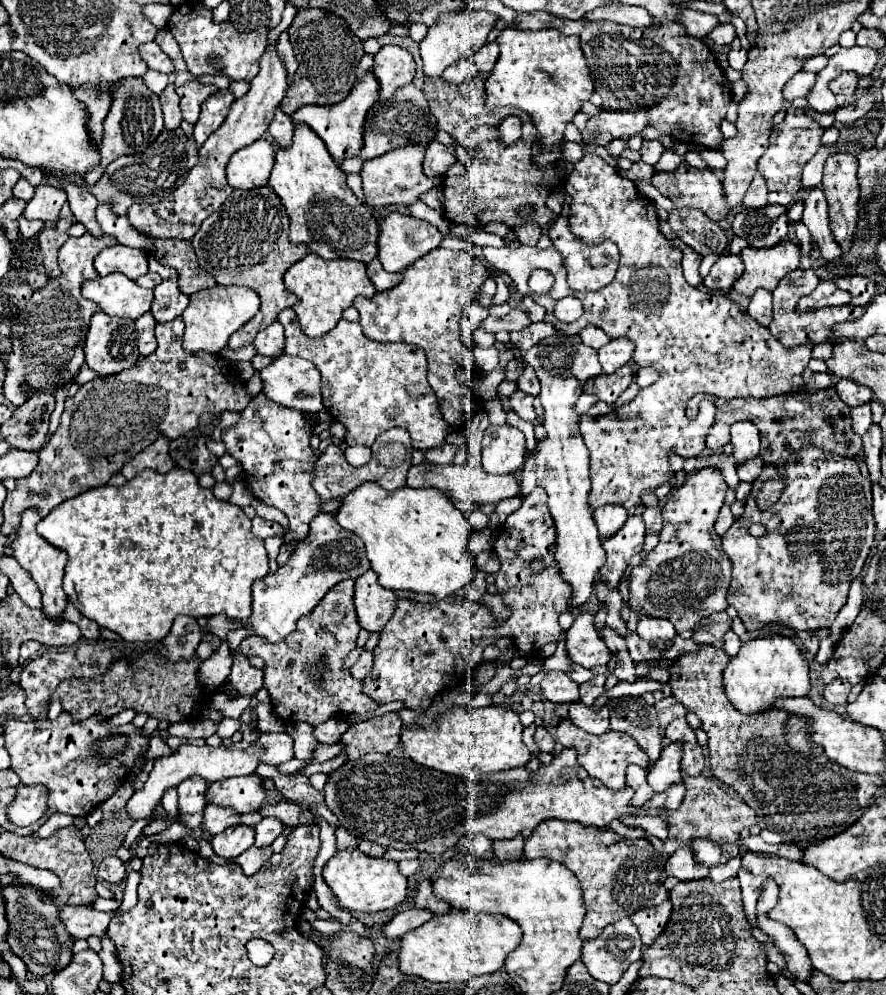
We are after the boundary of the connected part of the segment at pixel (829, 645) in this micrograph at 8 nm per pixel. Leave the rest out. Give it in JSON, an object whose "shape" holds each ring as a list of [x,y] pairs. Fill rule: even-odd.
{"shape":[[[823,637],[823,639],[821,639],[821,645],[819,645],[819,651],[817,651],[817,657],[815,657],[815,659],[817,659],[821,665],[825,665],[825,663],[831,659],[833,649],[835,649],[835,641],[833,641],[831,637]]]}

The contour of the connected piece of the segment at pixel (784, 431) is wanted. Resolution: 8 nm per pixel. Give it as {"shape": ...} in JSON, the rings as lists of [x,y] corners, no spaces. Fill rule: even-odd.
{"shape":[[[833,387],[789,393],[787,397],[763,397],[763,401],[755,397],[739,397],[735,401],[723,401],[715,397],[713,405],[717,407],[717,415],[705,435],[705,443],[713,451],[727,445],[729,427],[735,421],[745,419],[755,423],[761,433],[761,459],[767,463],[775,463],[777,467],[783,467],[781,461],[791,453],[797,453],[807,443],[831,453],[839,453],[843,457],[855,457],[861,451],[861,437],[851,429],[851,409],[839,399]]]}

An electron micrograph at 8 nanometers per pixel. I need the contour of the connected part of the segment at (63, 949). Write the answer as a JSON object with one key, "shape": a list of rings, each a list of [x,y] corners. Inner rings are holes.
{"shape":[[[5,899],[5,909],[7,909],[7,919],[9,919],[9,933],[7,933],[7,943],[11,951],[23,959],[27,965],[27,971],[33,977],[43,977],[47,973],[57,973],[65,969],[71,959],[73,959],[73,943],[75,939],[59,925],[59,921],[47,921],[39,919],[35,909],[21,909],[21,899]]]}

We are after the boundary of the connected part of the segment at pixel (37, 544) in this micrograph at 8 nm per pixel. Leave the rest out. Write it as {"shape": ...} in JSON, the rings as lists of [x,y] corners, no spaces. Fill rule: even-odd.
{"shape":[[[27,509],[23,513],[21,527],[17,531],[17,541],[11,543],[11,549],[13,549],[13,557],[19,561],[19,565],[27,573],[31,573],[31,579],[37,583],[37,587],[41,591],[41,603],[43,603],[41,611],[43,611],[43,615],[51,621],[61,621],[61,615],[67,607],[67,595],[63,591],[63,569],[67,565],[67,555],[61,549],[49,545],[41,535],[37,535],[35,527],[37,527],[39,521],[41,521],[39,513],[35,509]]]}

